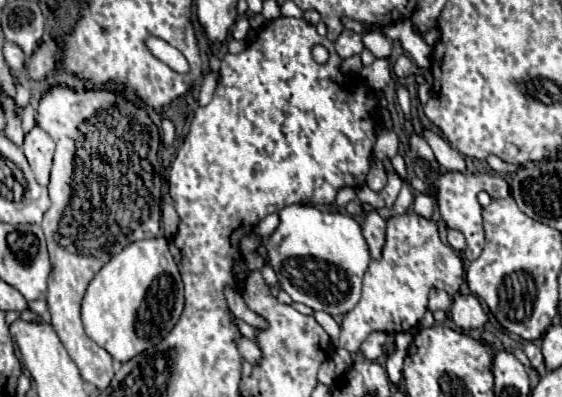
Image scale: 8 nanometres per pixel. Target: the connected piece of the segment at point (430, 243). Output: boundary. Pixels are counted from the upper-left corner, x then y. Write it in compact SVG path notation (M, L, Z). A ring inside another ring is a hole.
M414 210L394 216L386 222L386 244L382 248L380 260L372 260L364 282L362 298L342 320L340 346L348 352L358 352L360 344L370 332L410 332L422 320L428 308L430 288L448 290L454 296L464 280L462 258L446 244L442 244L438 234L438 222L418 216Z

